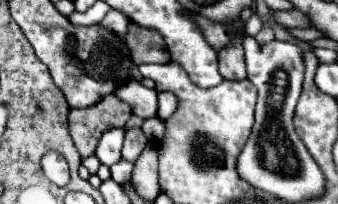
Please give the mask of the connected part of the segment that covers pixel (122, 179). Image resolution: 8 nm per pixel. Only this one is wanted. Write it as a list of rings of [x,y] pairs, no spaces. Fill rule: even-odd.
[[[119,161],[119,163],[111,165],[111,179],[115,179],[115,183],[119,183],[119,185],[125,185],[125,183],[129,183],[131,171],[133,171],[133,165],[129,165],[127,161]]]

